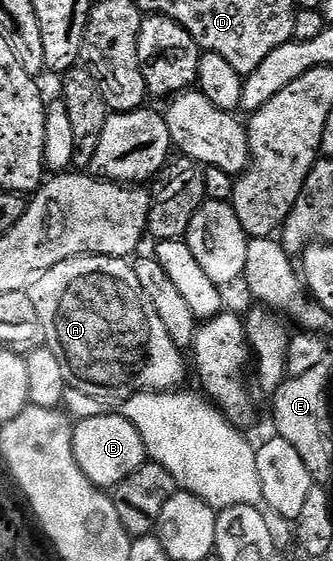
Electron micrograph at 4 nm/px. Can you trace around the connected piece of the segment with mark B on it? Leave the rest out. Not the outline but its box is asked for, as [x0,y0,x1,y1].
[71,412,147,488]

